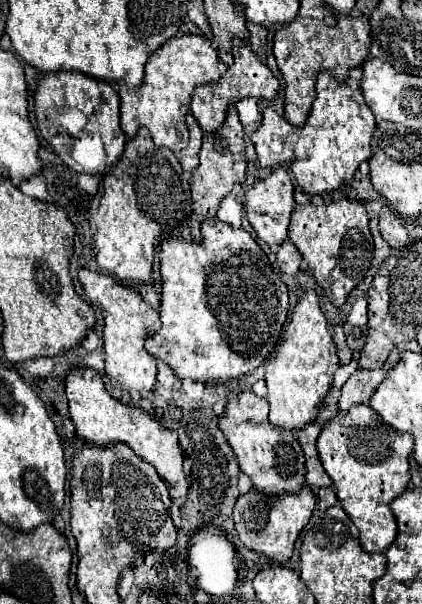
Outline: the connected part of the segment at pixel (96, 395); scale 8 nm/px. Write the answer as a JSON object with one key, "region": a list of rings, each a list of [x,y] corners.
{"region":[[[82,365],[70,367],[66,375],[66,397],[68,397],[68,407],[70,407],[70,419],[80,439],[84,439],[92,447],[108,445],[116,441],[126,443],[128,447],[132,447],[132,451],[136,451],[138,457],[142,457],[144,461],[156,467],[158,475],[168,485],[172,499],[186,497],[188,483],[182,471],[182,451],[178,445],[178,435],[174,431],[164,429],[144,409],[122,405],[118,399],[114,399],[104,389],[100,373],[90,367],[82,367]]]}

